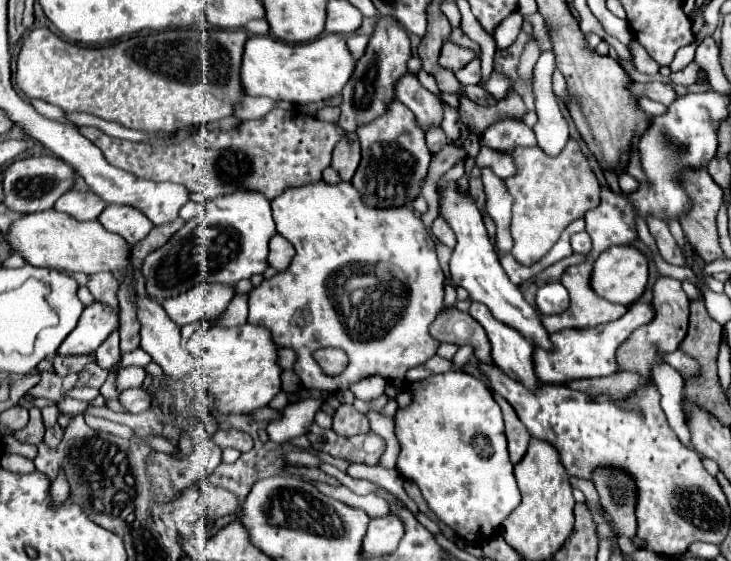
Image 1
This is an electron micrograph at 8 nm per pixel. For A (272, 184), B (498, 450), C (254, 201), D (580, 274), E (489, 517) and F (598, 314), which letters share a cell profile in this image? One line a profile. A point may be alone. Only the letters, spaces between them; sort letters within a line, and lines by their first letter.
A
B E
C
D F

